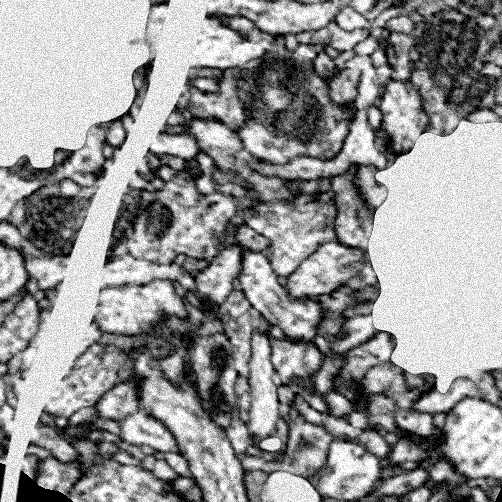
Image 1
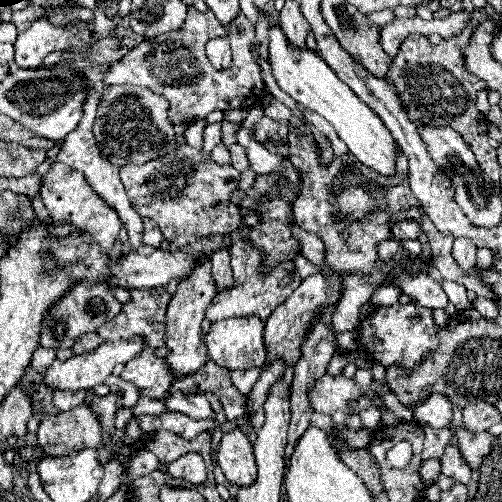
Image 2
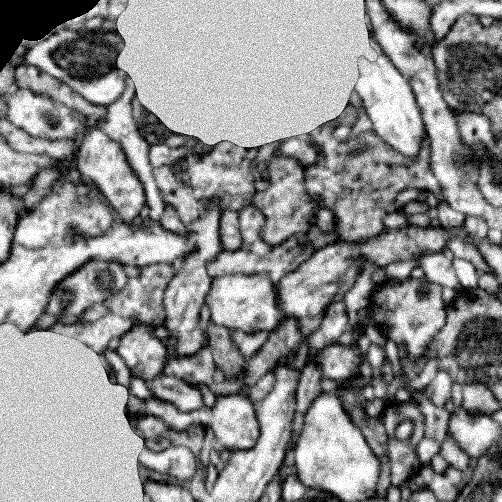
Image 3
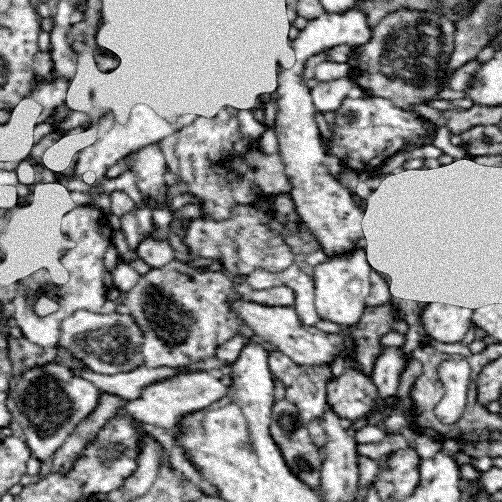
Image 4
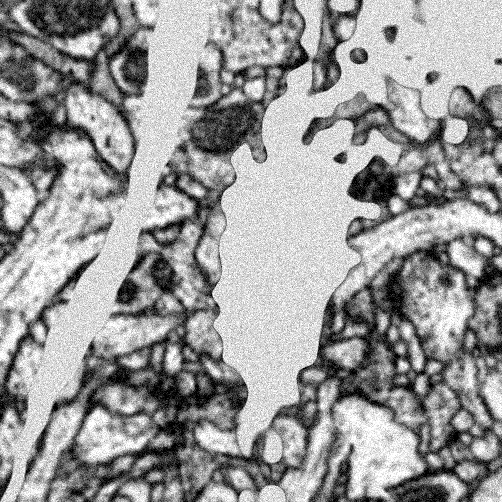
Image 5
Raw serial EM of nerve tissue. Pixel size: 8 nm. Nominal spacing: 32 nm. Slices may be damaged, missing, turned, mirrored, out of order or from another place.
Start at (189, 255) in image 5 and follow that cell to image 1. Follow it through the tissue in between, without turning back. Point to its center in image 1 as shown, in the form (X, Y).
(239, 319)

